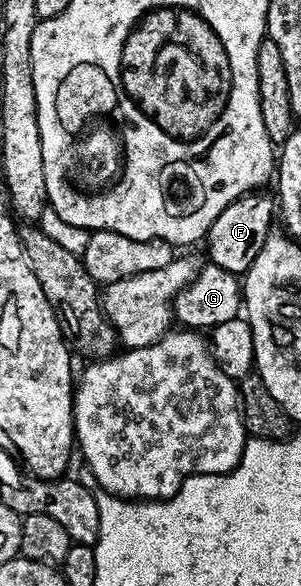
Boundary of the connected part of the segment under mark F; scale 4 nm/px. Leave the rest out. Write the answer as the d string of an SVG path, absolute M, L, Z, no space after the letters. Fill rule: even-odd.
M254 190L245 193L231 206L211 222L209 231L204 237L203 245L209 251L208 263L217 267L222 267L234 274L242 274L261 256L261 251L265 248L265 243L269 240L269 227L275 224L275 200L272 195L268 196L268 191Z

